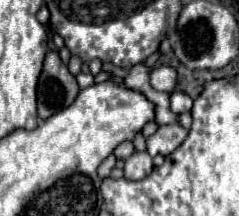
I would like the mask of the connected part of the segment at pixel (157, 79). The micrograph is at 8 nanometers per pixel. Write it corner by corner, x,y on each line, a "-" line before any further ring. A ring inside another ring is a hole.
159,66
155,70
151,70
151,86
155,90
163,90
163,92
171,92
177,80
177,72
171,66

